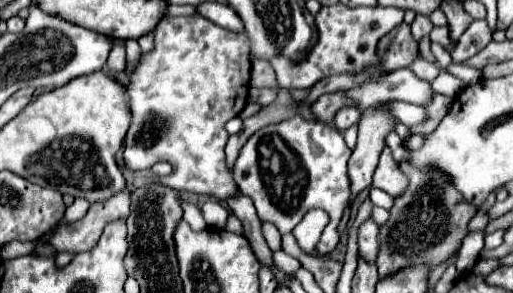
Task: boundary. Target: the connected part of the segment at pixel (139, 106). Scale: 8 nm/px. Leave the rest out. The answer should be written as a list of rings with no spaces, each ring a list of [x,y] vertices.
[[[168,16],[164,18],[156,32],[156,48],[144,54],[140,66],[130,74],[130,112],[132,124],[126,134],[124,148],[124,168],[126,170],[146,170],[156,162],[170,162],[174,166],[170,180],[180,180],[180,190],[188,190],[200,196],[214,196],[218,200],[228,200],[238,186],[232,172],[224,164],[224,146],[228,142],[228,132],[224,124],[238,116],[248,100],[248,80],[250,80],[250,42],[240,34],[232,34],[208,18],[194,16]]]

